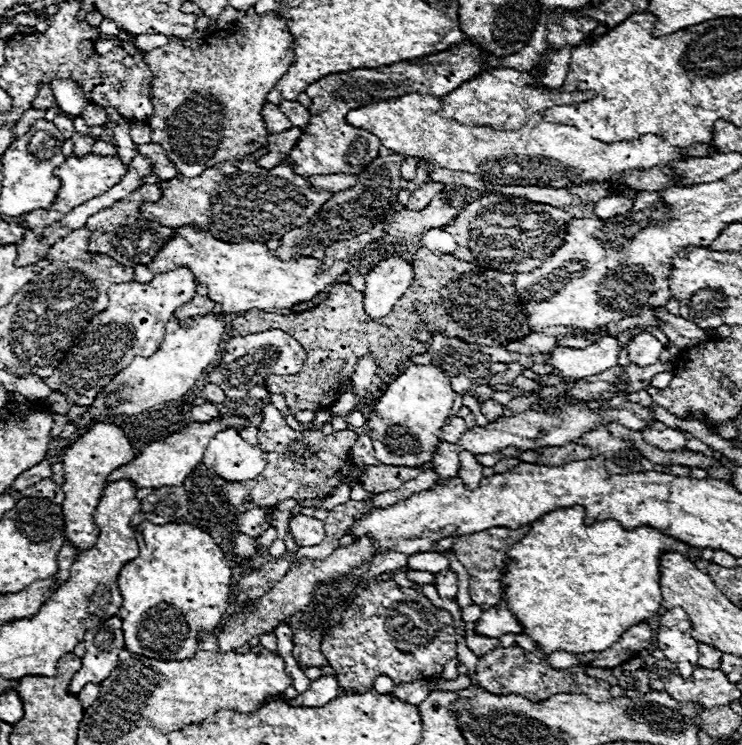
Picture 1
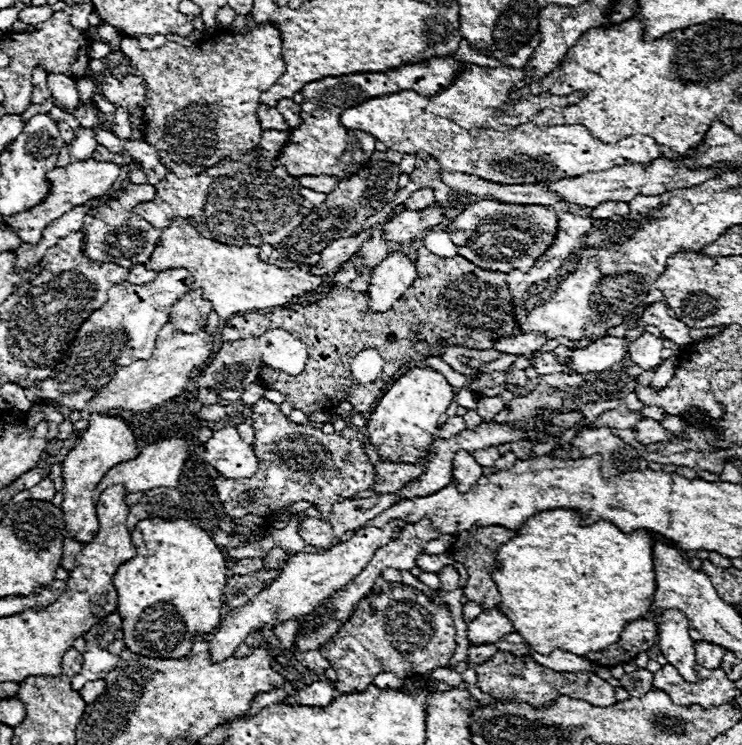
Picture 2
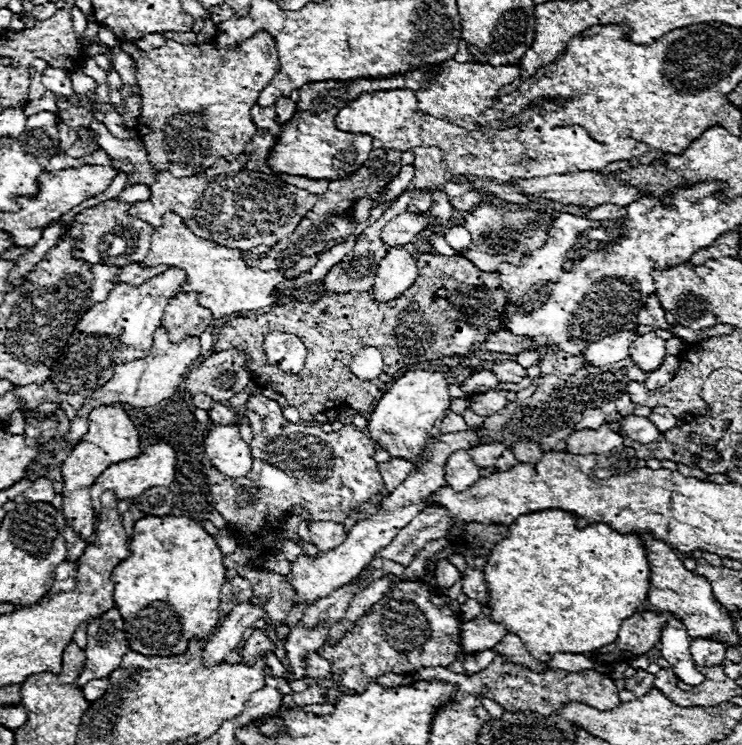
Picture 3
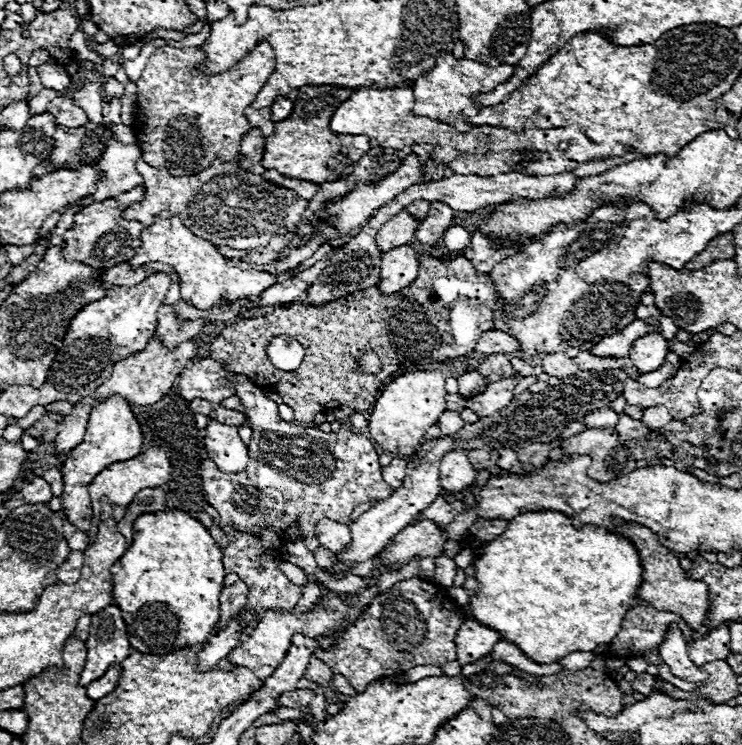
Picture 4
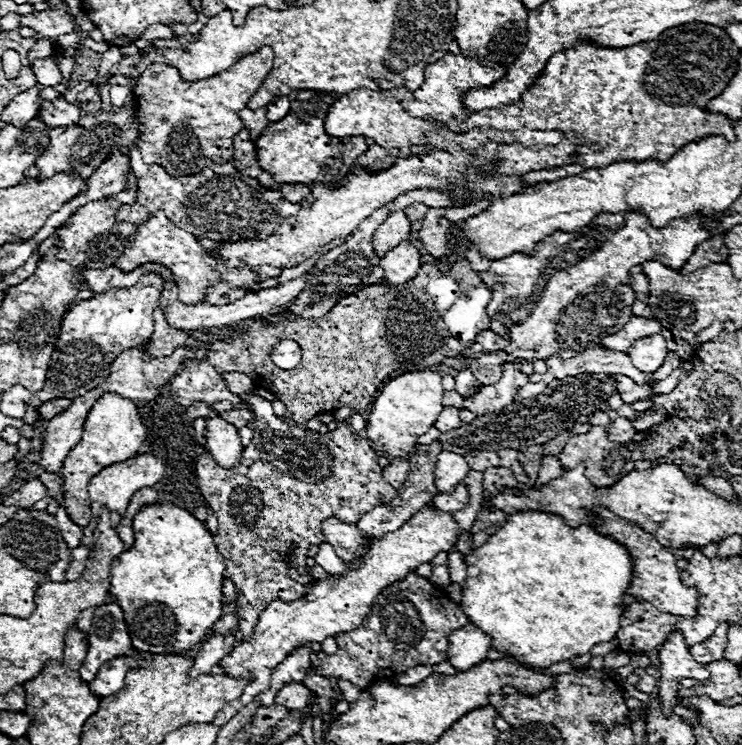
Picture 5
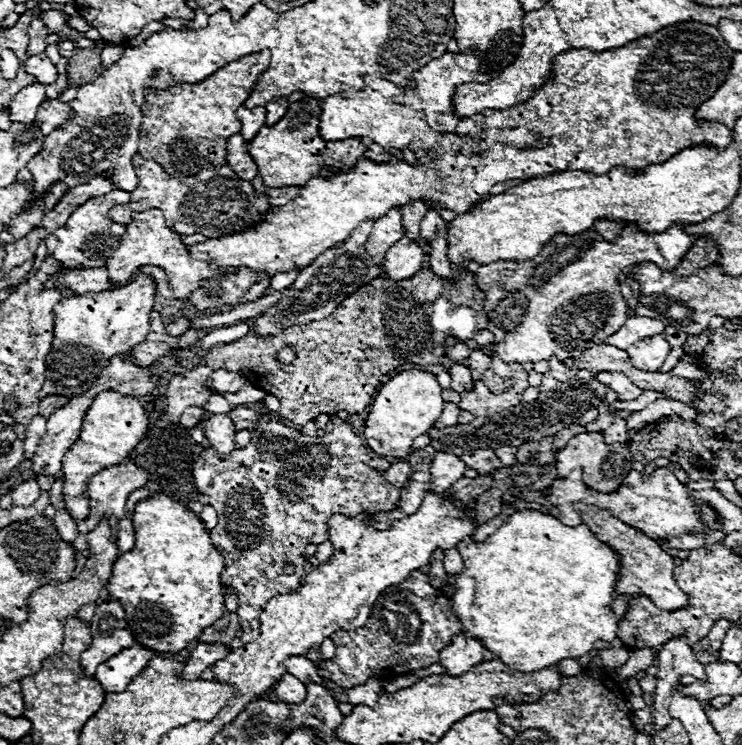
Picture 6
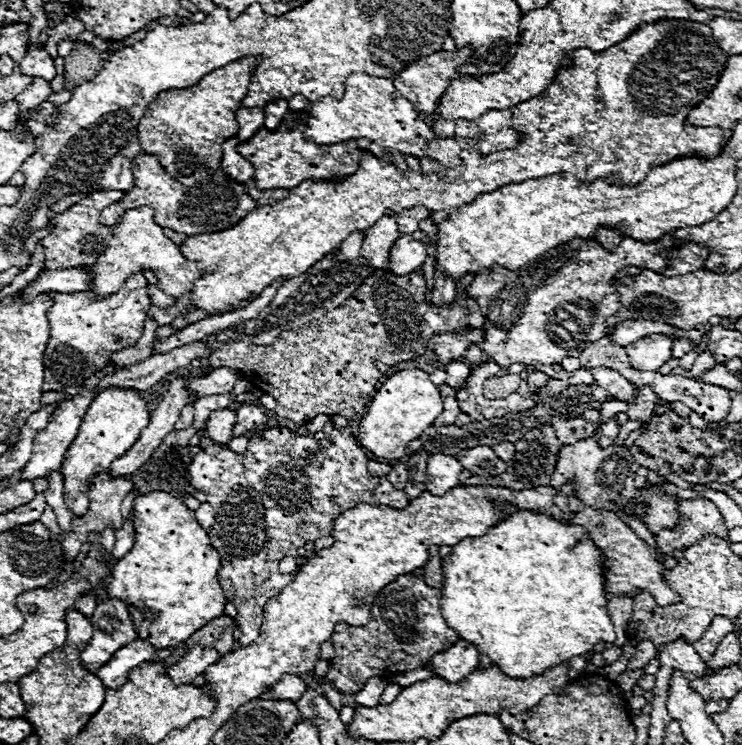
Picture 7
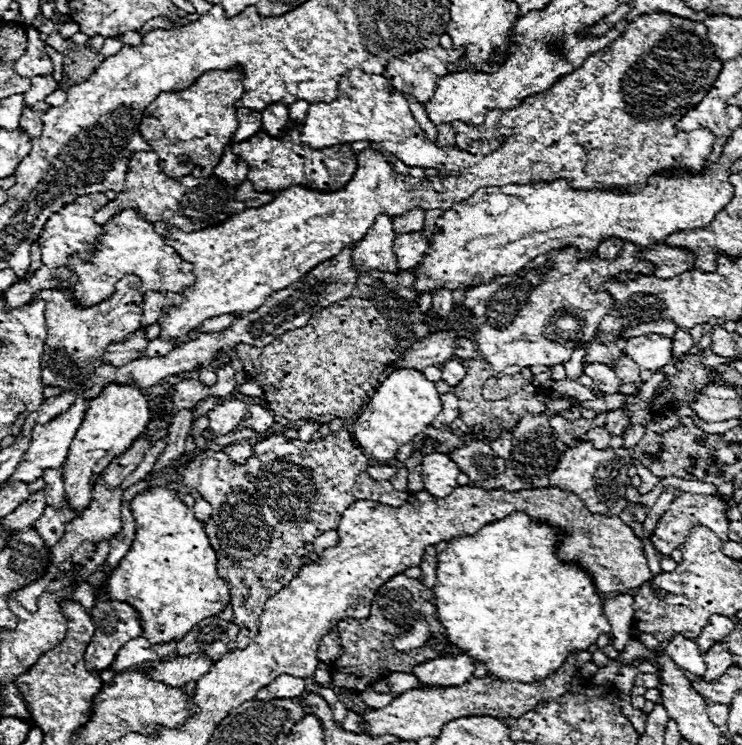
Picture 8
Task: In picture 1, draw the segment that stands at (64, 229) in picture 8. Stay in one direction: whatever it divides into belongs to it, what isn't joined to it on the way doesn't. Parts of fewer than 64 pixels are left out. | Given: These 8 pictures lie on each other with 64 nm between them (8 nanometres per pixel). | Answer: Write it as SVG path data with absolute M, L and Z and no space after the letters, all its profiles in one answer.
M142 184L128 198L118 200L112 208L92 214L88 218L88 222L86 222L86 228L92 234L90 242L88 242L90 254L112 256L116 262L122 262L122 264L126 264L130 268L134 268L138 262L148 264L154 258L154 254L166 244L170 234L174 232L174 228L158 226L158 222L146 222L144 218L140 218L142 202L156 200L158 196L160 196L160 188L156 184Z

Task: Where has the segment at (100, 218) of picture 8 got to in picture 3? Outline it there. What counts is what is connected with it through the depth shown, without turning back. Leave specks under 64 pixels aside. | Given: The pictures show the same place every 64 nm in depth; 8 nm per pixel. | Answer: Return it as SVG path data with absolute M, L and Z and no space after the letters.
M218 160L202 174L188 178L174 178L168 170L154 176L150 186L150 198L136 202L128 208L128 214L142 218L150 226L158 226L162 214L174 212L184 218L186 226L194 234L216 242L220 246L250 250L254 246L274 246L278 240L294 232L296 224L306 216L310 206L318 202L316 194L308 194L296 186L280 182L274 174L244 170L244 164L234 160Z

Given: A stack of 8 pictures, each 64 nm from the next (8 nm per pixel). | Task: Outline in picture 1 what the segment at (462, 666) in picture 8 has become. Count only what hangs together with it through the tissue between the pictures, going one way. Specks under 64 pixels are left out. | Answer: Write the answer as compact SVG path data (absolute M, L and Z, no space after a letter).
M502 600L498 606L482 612L478 622L474 624L474 632L478 636L486 636L486 638L500 638L502 634L520 634L522 626L510 614L506 600Z

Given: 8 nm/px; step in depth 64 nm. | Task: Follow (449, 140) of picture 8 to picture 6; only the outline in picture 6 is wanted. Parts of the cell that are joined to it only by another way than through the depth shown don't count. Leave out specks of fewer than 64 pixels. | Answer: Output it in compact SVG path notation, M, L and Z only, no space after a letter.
M446 52L440 58L434 58L432 62L428 62L426 66L422 66L420 70L414 72L414 80L416 80L416 88L410 90L410 94L406 94L406 104L410 104L418 116L422 120L426 120L436 132L454 132L456 124L460 122L458 116L452 114L452 94L454 88L458 84L464 82L486 82L490 80L490 76L497 76L499 72L484 71L481 68L480 61L472 52L460 52L460 54L452 54Z

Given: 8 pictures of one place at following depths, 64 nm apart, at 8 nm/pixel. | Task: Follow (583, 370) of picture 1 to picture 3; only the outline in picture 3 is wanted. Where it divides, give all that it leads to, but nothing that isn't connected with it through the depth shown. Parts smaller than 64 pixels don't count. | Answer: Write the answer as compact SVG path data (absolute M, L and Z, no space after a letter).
M634 326L632 330L622 330L616 332L612 336L604 336L602 342L594 342L594 346L588 346L584 350L584 358L592 364L592 366L606 366L606 364L614 364L620 360L626 360L628 348L630 344L638 338L638 326Z

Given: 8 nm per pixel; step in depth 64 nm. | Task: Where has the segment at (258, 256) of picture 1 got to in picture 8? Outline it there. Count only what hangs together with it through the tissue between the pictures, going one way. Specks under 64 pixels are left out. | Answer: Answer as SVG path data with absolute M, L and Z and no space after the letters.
M122 210L108 224L102 226L104 234L100 236L90 260L82 260L78 254L70 254L66 266L76 274L76 284L62 282L60 292L70 292L80 306L94 306L108 298L114 292L114 284L124 274L136 274L142 280L140 292L182 292L186 286L192 286L192 266L186 264L174 248L170 248L164 238L152 228L150 222L138 216L136 210Z

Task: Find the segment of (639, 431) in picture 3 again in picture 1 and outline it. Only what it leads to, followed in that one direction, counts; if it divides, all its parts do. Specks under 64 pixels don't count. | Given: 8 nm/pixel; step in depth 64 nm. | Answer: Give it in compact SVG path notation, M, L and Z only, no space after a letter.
M652 422L640 434L642 434L642 440L646 440L652 446L658 446L662 450L676 450L676 448L686 446L686 438L680 432L676 432L674 428L664 426L662 422Z

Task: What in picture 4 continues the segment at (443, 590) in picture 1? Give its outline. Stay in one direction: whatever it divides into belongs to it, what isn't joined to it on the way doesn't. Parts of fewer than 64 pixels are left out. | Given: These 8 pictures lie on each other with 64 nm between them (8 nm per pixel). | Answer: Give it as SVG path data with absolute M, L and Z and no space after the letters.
M438 556L434 560L434 564L436 564L436 570L434 570L432 582L436 586L442 586L442 588L452 586L454 576L456 576L456 564L454 564L454 560L450 556Z

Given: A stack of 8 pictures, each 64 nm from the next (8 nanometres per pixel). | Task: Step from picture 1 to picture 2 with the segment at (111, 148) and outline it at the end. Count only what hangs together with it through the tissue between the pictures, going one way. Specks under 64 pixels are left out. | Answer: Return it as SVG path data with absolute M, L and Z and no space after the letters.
M97 144L93 152L92 158L100 162L113 162L120 167L126 165L126 163L124 162L124 157L122 155L114 154L100 144Z

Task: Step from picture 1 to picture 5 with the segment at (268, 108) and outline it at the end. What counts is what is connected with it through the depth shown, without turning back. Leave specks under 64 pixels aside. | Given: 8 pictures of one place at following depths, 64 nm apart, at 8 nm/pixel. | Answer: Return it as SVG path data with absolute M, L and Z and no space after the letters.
M242 108L238 112L238 116L244 122L244 128L250 132L250 138L258 138L262 134L262 130L270 124L266 122L266 110L250 110L250 108Z

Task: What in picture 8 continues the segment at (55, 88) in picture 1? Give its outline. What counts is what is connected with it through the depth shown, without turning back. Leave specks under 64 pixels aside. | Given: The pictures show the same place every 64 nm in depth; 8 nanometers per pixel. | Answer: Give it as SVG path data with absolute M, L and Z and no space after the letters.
M26 24L26 38L28 38L26 52L14 62L14 72L24 78L52 74L52 62L46 56L44 42L38 38L38 30L34 30L30 24Z

